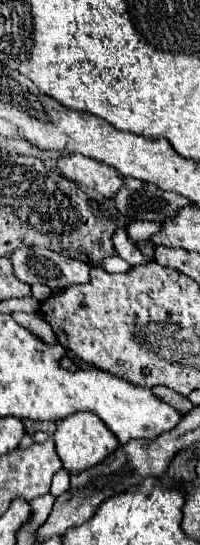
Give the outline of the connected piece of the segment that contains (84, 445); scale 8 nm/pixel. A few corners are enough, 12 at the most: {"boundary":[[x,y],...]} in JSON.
{"boundary":[[90,412],[66,416],[54,432],[68,472],[118,450],[118,438]]}

